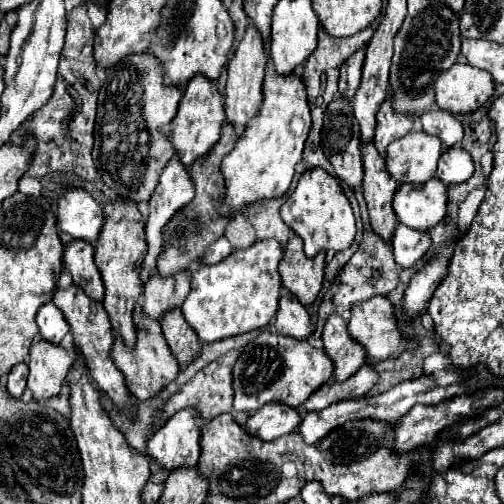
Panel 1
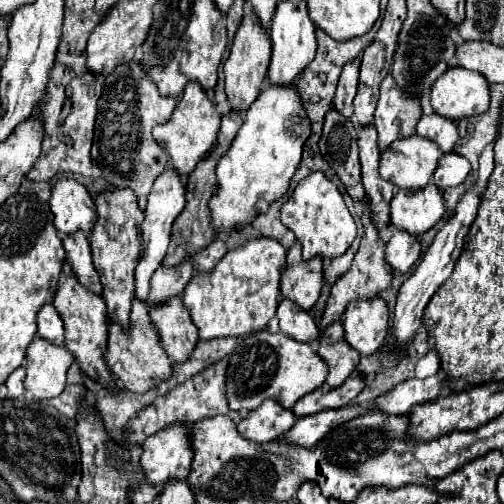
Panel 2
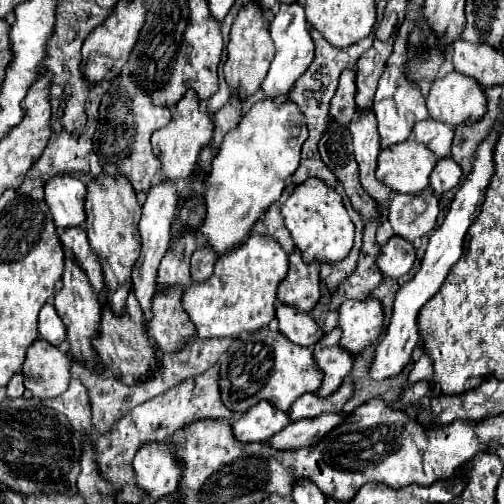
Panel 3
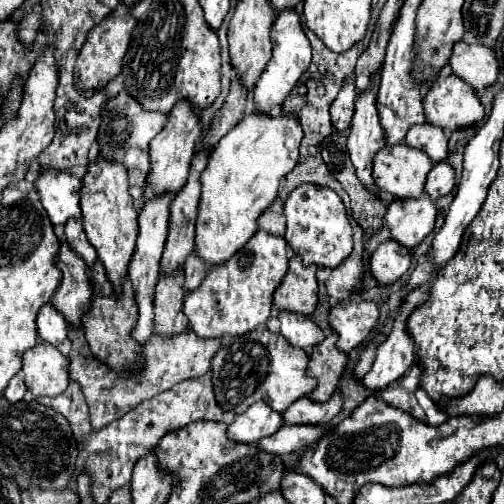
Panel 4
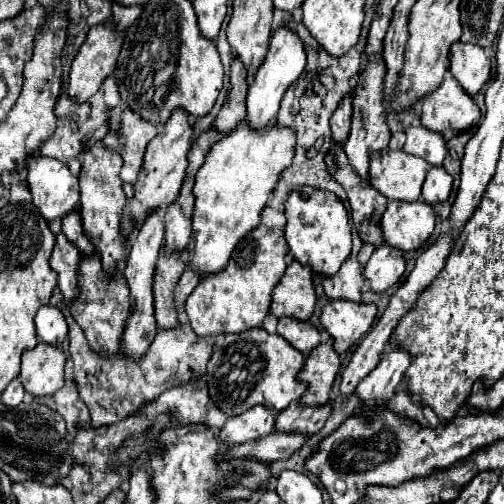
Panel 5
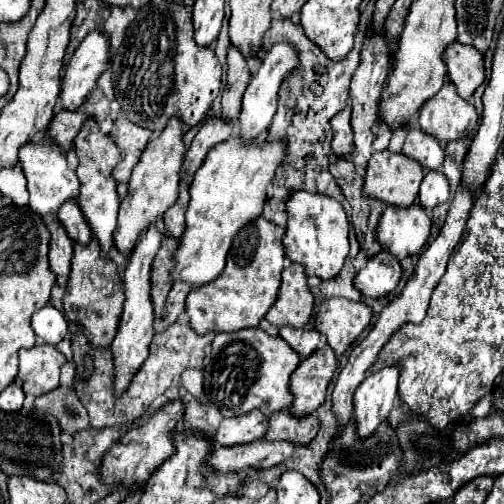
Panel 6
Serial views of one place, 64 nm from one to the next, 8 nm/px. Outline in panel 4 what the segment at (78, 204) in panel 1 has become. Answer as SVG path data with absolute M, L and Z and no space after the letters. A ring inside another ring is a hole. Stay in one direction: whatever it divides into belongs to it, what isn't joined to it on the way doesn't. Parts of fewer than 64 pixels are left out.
M42 168L34 186L52 224L66 224L68 218L80 220L80 178L70 172Z

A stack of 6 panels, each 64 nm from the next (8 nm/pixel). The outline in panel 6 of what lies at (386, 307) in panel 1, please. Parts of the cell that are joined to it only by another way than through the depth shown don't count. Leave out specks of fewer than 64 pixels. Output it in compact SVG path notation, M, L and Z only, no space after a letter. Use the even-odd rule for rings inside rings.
M330 298L318 306L316 330L326 336L328 346L336 356L344 354L352 342L370 324L372 310L364 302L352 302L346 298Z

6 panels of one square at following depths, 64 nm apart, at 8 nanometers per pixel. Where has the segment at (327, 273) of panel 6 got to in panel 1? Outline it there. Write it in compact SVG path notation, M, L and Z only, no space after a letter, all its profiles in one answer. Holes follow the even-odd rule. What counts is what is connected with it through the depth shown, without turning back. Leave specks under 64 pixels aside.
M322 168L304 172L300 176L296 190L282 204L280 216L304 240L304 254L310 258L322 250L342 252L354 242L354 236L356 236L356 220L354 220L350 202L346 200L338 182Z

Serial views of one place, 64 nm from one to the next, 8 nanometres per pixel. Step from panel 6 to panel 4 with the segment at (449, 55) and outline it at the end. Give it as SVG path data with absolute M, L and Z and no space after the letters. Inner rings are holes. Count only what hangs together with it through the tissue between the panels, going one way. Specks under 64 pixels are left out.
M462 40L454 44L450 68L474 90L482 90L494 84L500 74L500 64L496 60L494 50L484 48L480 44L466 44Z

